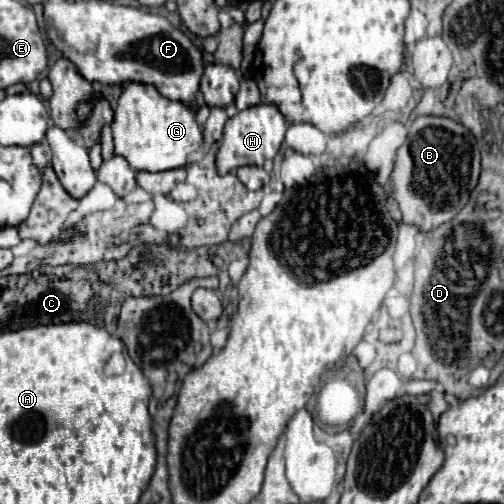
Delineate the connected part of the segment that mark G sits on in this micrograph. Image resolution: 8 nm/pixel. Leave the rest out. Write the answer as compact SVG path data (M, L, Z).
M129 82L123 86L111 130L115 140L115 154L123 156L137 172L163 172L181 168L185 166L187 156L199 150L203 144L203 132L191 108L181 102L167 100L157 92L155 86L139 82Z

